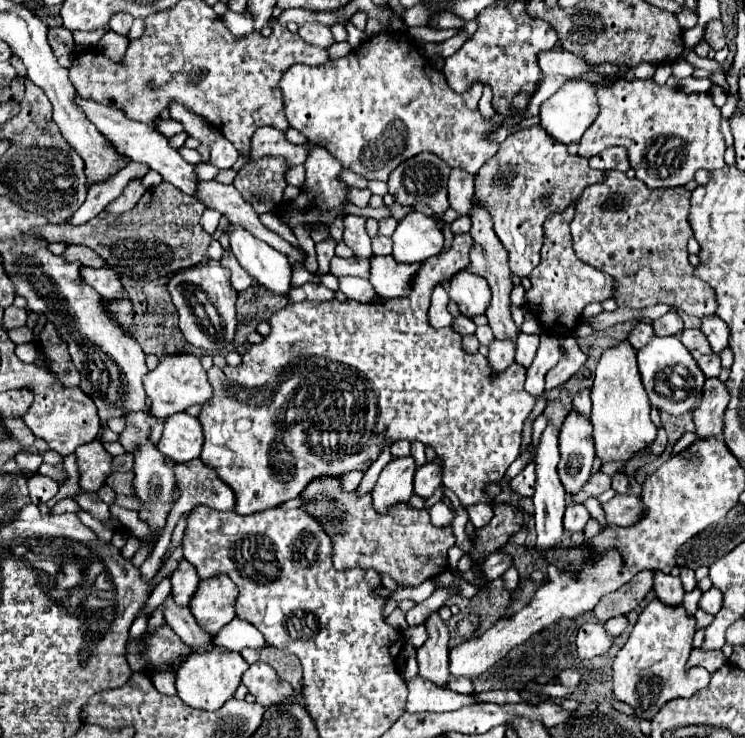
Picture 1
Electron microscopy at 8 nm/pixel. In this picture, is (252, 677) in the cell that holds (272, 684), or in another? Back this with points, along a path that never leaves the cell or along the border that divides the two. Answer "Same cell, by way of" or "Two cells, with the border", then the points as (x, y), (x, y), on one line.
Same cell, by way of (260, 685)

